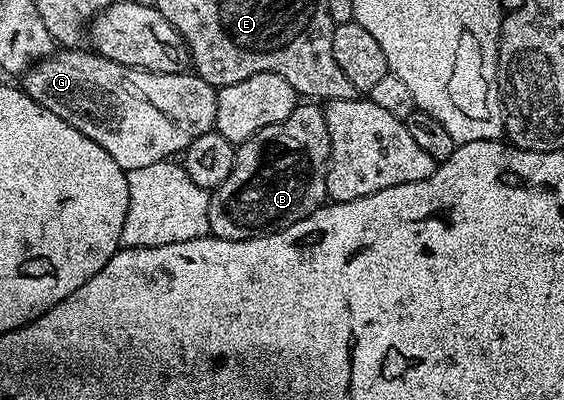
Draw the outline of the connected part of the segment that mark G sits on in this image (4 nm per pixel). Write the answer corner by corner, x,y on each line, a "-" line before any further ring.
87,47
60,48
52,52
50,57
35,62
22,74
21,81
23,92
41,103
41,107
53,111
53,115
65,119
65,123
77,127
77,131
93,139
93,143
105,147
105,151
109,151
109,155
124,171
149,167
149,163
174,158
182,154
189,147
189,143
197,139
197,135
205,135
215,129
216,86
205,83
205,79
191,71
154,73
148,69
113,63
113,59
105,59
100,53

